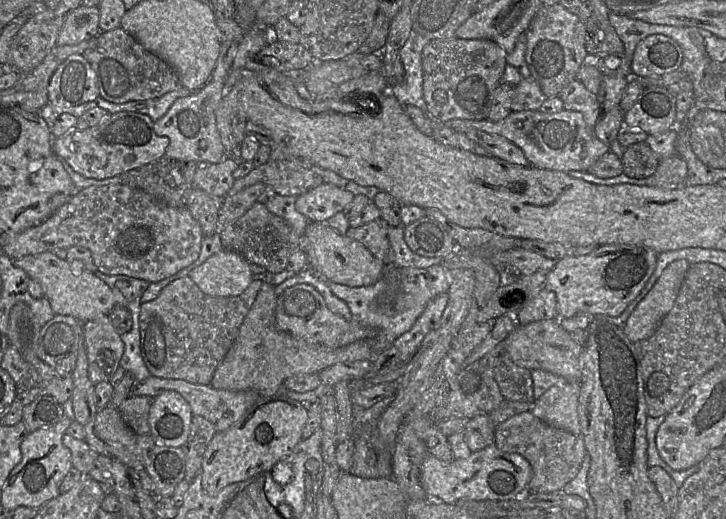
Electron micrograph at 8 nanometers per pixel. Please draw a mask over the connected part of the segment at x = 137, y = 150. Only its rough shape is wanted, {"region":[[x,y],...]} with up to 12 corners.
{"region":[[118,112],[55,138],[73,171],[103,180],[156,161],[169,139]]}

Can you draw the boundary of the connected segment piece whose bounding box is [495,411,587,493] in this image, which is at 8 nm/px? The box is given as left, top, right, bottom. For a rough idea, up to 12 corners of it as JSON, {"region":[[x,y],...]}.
{"region":[[532,411],[498,425],[495,445],[532,470],[530,493],[561,491],[587,454],[581,436]]}

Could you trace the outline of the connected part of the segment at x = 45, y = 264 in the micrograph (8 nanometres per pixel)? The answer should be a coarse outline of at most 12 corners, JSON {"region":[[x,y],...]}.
{"region":[[54,252],[13,259],[43,288],[56,315],[93,321],[112,290]]}

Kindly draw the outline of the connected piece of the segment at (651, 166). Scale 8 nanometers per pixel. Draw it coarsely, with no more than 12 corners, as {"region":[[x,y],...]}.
{"region":[[647,141],[626,148],[623,172],[648,178],[662,160]]}

